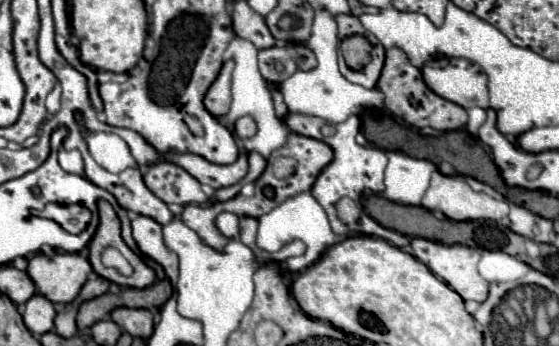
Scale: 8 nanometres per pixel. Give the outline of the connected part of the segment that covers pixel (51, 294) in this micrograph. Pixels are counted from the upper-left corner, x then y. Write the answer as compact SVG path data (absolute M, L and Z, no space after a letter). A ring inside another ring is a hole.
M36 253L28 261L26 273L36 283L38 293L52 303L70 303L92 273L92 265L80 253L54 253L52 257Z

